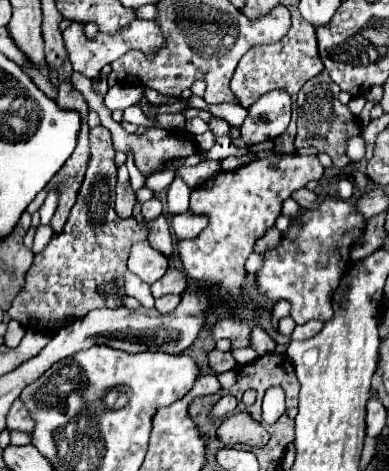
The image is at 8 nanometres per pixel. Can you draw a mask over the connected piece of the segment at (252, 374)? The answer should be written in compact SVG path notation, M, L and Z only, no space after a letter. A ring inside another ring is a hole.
M268 353L268 355L262 355L248 365L242 365L240 371L238 371L236 385L226 393L234 395L240 401L236 411L246 411L246 413L252 415L254 421L262 423L262 409L260 409L262 397L264 397L266 389L272 387L272 385L282 385L284 387L288 409L298 407L300 385L298 385L296 373L294 373L294 365L286 355L278 355L278 353L272 353L272 355ZM246 389L256 389L256 393L258 393L258 399L252 407L242 405L242 393Z

